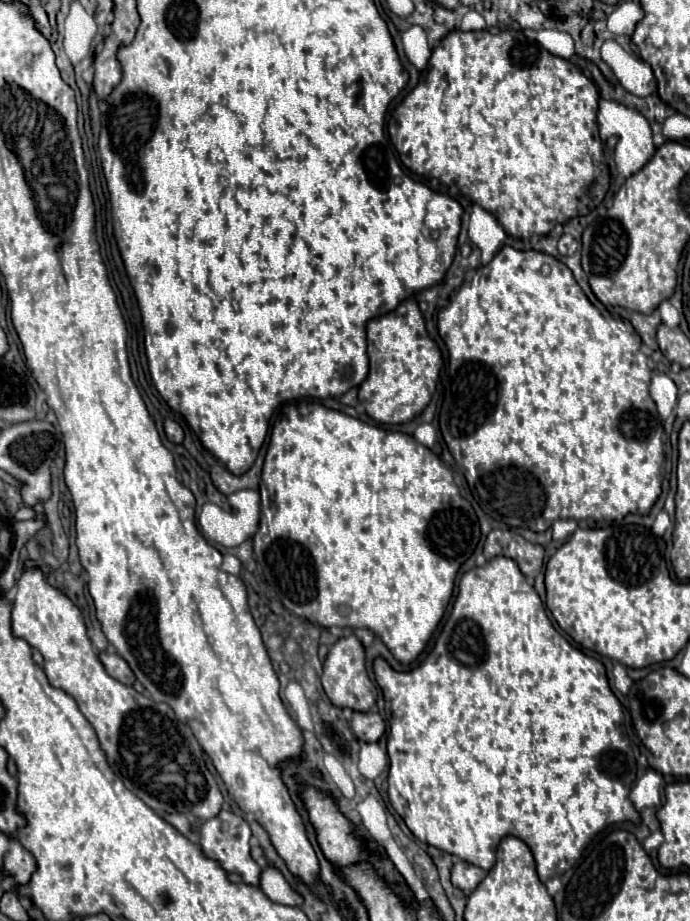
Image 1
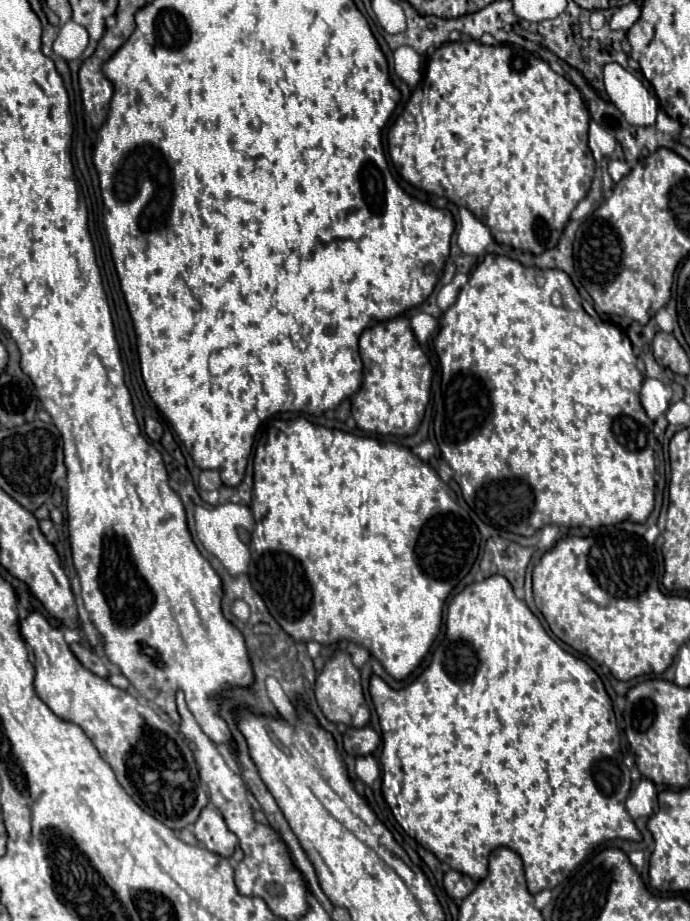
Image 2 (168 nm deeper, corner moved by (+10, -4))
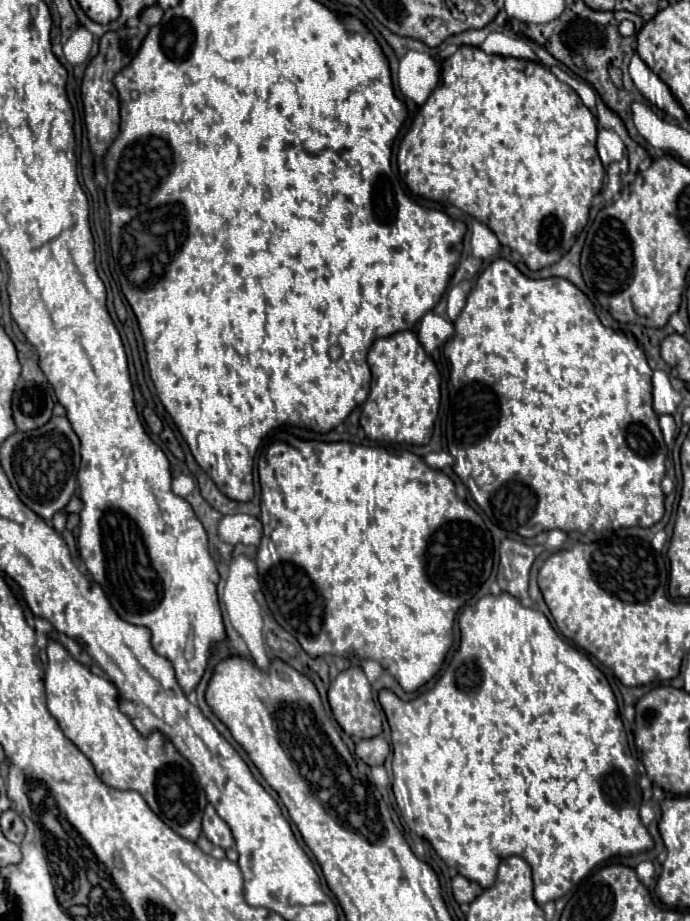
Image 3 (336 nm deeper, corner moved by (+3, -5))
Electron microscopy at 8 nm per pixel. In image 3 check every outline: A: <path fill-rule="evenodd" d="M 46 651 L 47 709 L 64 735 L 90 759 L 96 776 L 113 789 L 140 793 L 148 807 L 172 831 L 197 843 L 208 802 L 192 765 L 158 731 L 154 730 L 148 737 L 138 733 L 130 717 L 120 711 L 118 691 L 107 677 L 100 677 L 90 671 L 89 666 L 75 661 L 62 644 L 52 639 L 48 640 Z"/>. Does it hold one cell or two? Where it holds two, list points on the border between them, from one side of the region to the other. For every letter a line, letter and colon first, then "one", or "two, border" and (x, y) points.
A: one

